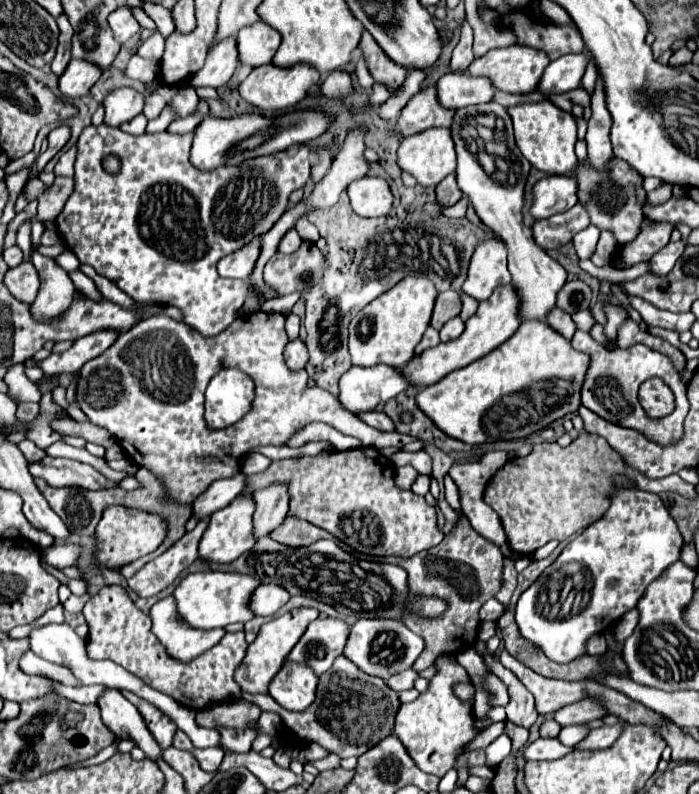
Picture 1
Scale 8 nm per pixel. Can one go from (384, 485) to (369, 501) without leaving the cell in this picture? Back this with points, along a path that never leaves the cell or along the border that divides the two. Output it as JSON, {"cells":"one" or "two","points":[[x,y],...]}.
{"cells":"one","points":[[374,493]]}

